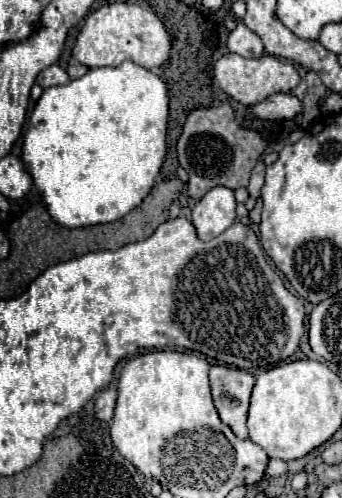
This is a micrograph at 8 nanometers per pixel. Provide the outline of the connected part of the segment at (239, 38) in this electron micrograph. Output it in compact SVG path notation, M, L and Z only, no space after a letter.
M238 22L238 26L230 32L228 50L244 58L260 58L264 54L264 44L256 32L252 32L244 22Z

